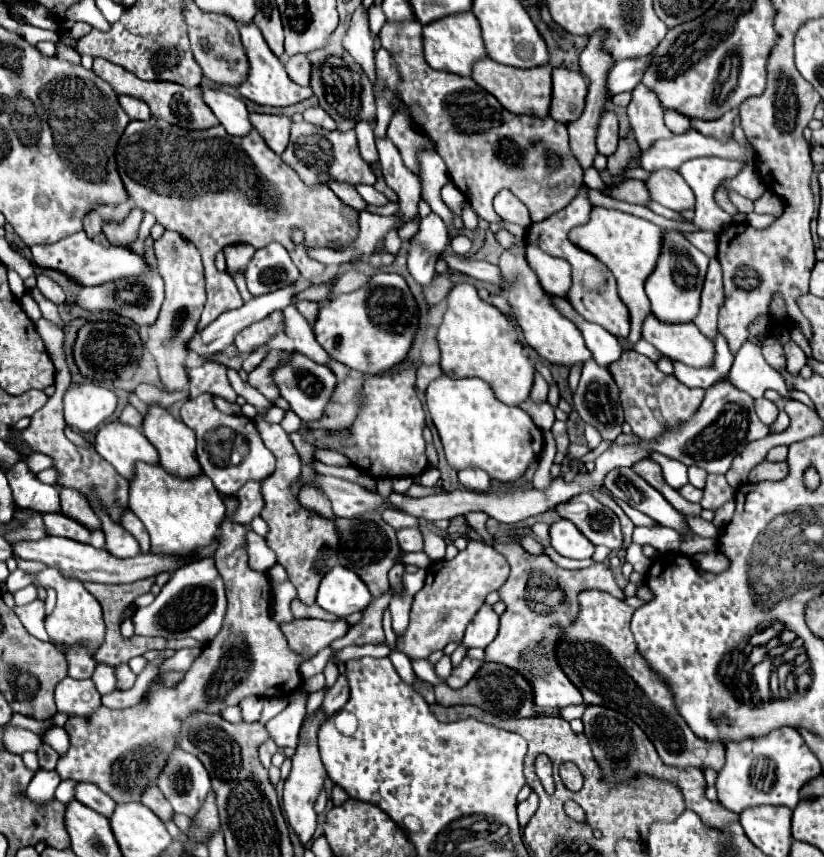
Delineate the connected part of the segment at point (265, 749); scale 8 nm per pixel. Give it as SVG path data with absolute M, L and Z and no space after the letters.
M265 740L265 742L259 746L259 758L261 758L261 762L263 762L265 768L271 766L271 756L273 756L277 750L279 750L279 748L277 748L277 744L275 744L273 740Z

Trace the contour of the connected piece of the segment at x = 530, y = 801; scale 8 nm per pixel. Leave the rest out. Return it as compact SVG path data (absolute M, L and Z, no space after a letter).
M531 792L531 794L529 794L529 798L517 806L521 828L525 828L525 826L527 826L529 818L531 818L531 816L535 814L535 810L537 810L537 804L539 804L539 798L535 796L535 792Z

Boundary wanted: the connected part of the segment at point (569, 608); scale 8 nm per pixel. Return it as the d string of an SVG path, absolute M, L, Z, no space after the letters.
M493 544L493 548L511 564L511 576L499 588L501 600L507 610L501 616L501 628L497 638L485 650L485 660L499 662L519 670L535 690L535 704L539 708L565 708L571 704L583 704L579 690L565 678L555 658L555 644L561 638L561 628L577 616L577 594L583 590L605 590L623 600L625 594L617 586L607 564L593 564L583 570L567 570L551 562L547 556L527 554L519 544Z

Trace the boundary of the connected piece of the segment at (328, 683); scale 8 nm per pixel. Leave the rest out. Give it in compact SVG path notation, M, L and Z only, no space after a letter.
M329 660L329 662L327 662L327 666L325 666L325 670L323 670L323 674L325 674L324 688L331 688L331 686L335 684L337 676L339 676L339 670L337 670L337 664L335 664L333 660Z

